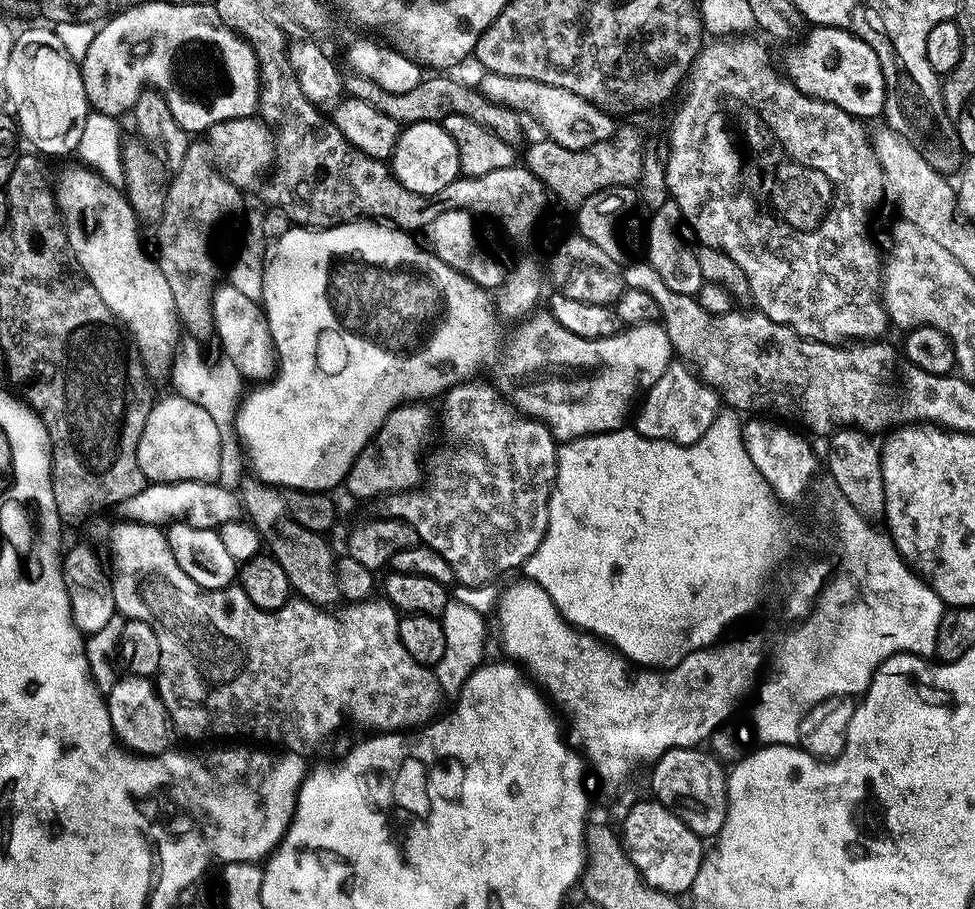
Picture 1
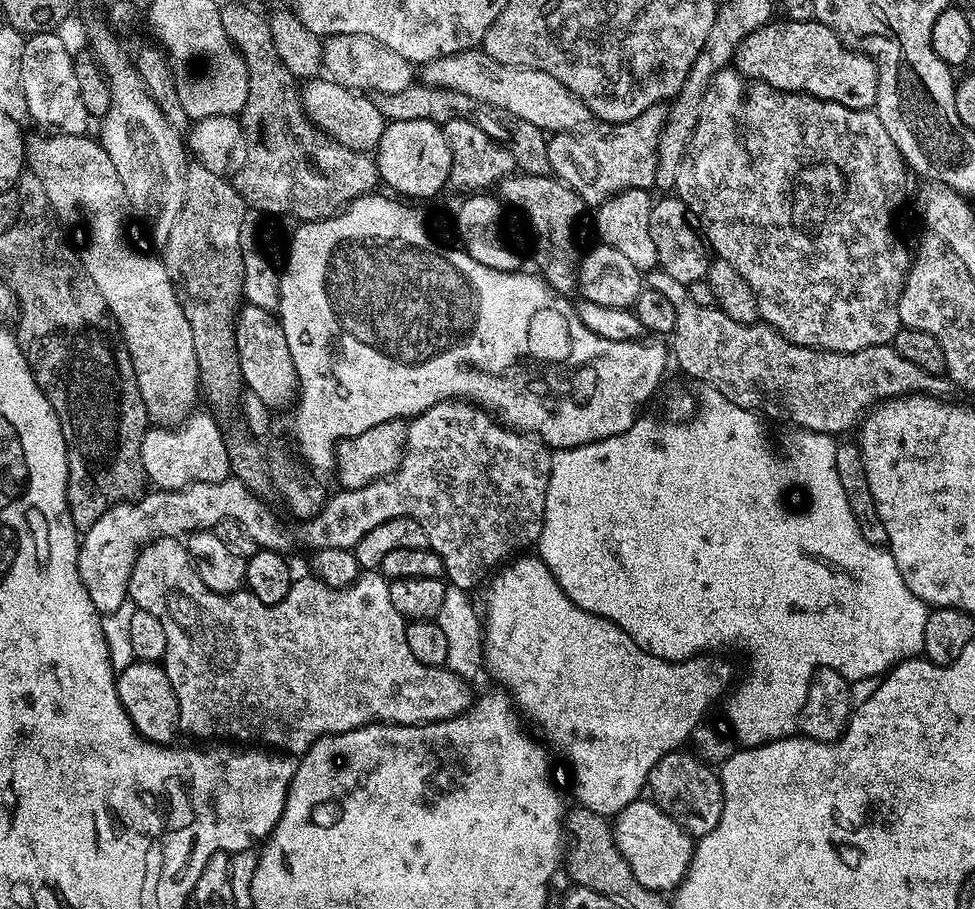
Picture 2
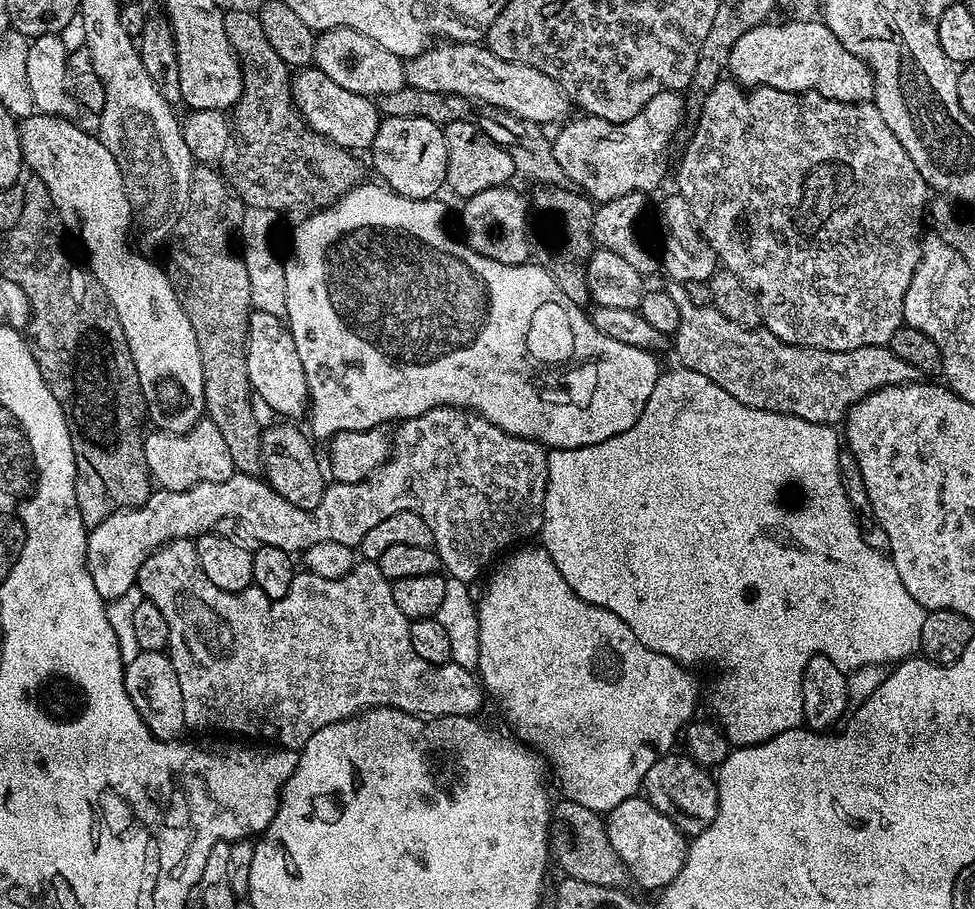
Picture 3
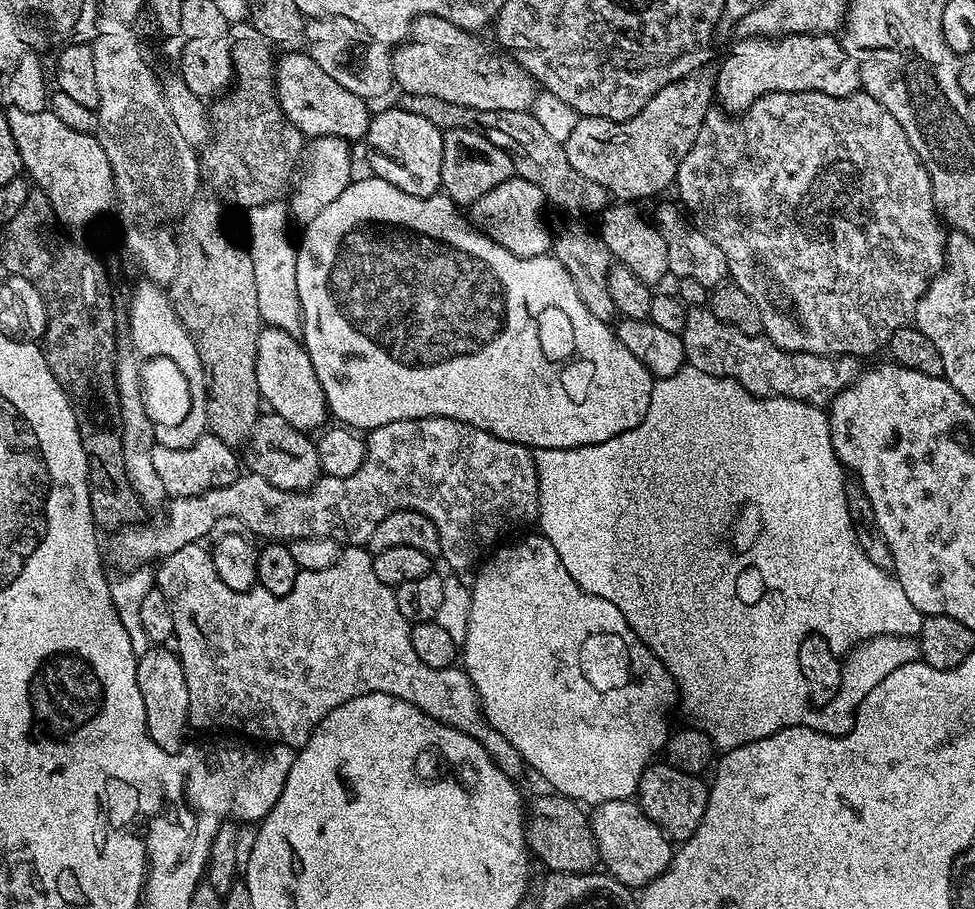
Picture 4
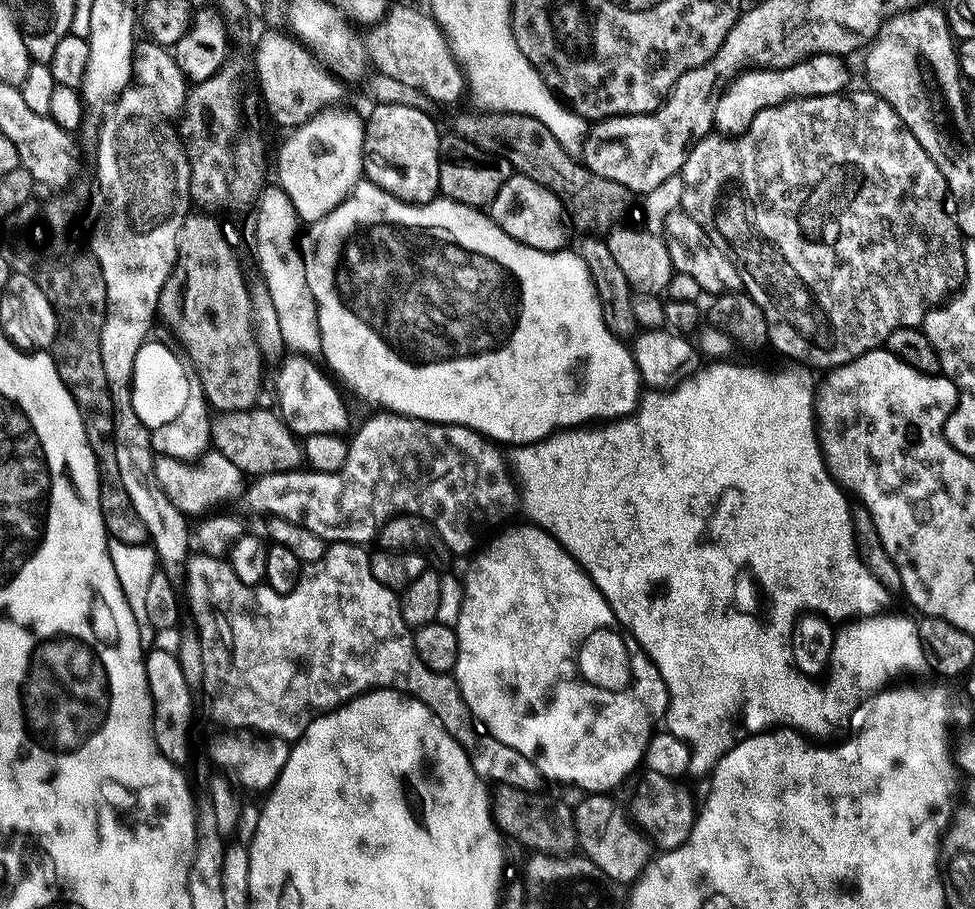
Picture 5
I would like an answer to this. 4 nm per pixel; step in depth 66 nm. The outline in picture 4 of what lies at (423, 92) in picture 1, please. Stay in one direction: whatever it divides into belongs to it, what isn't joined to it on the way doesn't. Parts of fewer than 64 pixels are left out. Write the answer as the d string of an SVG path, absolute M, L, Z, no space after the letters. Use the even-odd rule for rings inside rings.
M403 93L399 97L398 107L410 114L418 114L418 118L426 118L426 122L434 122L444 132L455 128L472 128L480 132L494 146L506 150L512 159L512 170L515 175L526 178L526 182L534 182L538 190L549 201L561 204L564 208L576 212L593 212L599 214L608 207L610 194L598 182L590 182L590 178L582 178L564 153L564 146L550 134L546 134L546 126L531 111L519 112L518 110L474 110L466 106L458 106L458 102L446 102L443 98L430 98L430 94Z

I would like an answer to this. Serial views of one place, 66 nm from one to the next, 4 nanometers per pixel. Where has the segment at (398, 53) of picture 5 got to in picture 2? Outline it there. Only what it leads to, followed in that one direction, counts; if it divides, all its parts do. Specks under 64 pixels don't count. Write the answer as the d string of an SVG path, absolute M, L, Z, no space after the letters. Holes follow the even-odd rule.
M482 50L460 52L456 56L444 56L441 60L423 65L422 72L424 72L423 83L439 88L458 90L462 94L470 94L470 98L474 98L478 102L489 104L498 110L506 110L511 116L526 118L526 122L534 122L534 126L538 126L546 134L580 134L594 120L591 110L573 92L566 90L566 86L562 86L562 82L558 82L558 78L553 78L542 70L506 66L502 62L494 62L494 58L490 58Z

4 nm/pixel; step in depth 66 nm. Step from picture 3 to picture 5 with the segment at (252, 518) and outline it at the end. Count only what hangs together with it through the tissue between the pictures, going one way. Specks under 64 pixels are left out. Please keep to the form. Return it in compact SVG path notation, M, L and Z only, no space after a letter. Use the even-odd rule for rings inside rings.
M383 410L377 411L372 415L376 416L370 417L356 433L354 433L355 431L351 433L350 443L348 445L348 458L340 472L297 470L295 472L275 472L269 476L255 477L255 479L245 487L242 493L242 501L244 500L245 506L248 507L250 511L257 512L260 516L268 516L267 518L275 518L278 520L288 520L291 524L301 524L306 530L310 530L314 534L321 536L325 542L359 544L361 546L367 545L369 543L367 540L375 541L379 528L382 527L390 517L415 514L421 516L424 520L430 521L432 525L434 525L442 538L445 549L447 549L449 553L452 551L454 555L465 555L464 557L475 553L478 545L485 537L495 533L501 526L507 525L509 521L511 521L508 519L510 519L515 512L518 512L522 504L522 492L518 487L517 477L510 467L509 457L507 455L503 456L503 454L500 453L503 452L501 445L493 442L491 439L485 438L481 432L475 432L466 426L458 426L457 424L435 424L429 420L415 420L412 416L397 416L394 412L386 412Z

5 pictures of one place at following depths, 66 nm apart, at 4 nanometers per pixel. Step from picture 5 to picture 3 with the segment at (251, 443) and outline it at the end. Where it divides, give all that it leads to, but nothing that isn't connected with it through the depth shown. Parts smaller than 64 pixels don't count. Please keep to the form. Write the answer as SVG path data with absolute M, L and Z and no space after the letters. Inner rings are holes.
M292 422L276 423L280 424L273 428L265 427L260 433L260 459L266 482L278 495L286 498L286 502L307 512L314 510L322 502L326 487L326 472L322 467L321 457L320 460L316 457L316 452L312 449L313 441L305 429L304 433L302 429L295 428L292 425L295 423Z

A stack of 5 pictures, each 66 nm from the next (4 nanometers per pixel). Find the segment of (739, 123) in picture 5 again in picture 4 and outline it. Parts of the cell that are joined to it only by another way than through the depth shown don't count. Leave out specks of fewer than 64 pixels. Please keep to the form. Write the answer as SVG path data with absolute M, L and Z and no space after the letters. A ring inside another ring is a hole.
M835 35L740 38L716 72L715 99L729 114L745 112L768 92L821 92L853 96L861 91L860 71Z

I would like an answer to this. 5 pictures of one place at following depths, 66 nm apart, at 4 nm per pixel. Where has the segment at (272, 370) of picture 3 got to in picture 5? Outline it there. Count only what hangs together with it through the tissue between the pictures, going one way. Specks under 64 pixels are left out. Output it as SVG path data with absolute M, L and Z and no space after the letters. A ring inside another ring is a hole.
M288 354L279 361L281 364L276 372L275 404L278 415L284 419L285 426L300 438L314 434L347 433L348 408L340 397L341 389L334 383L333 377L312 360L315 359L304 354Z

